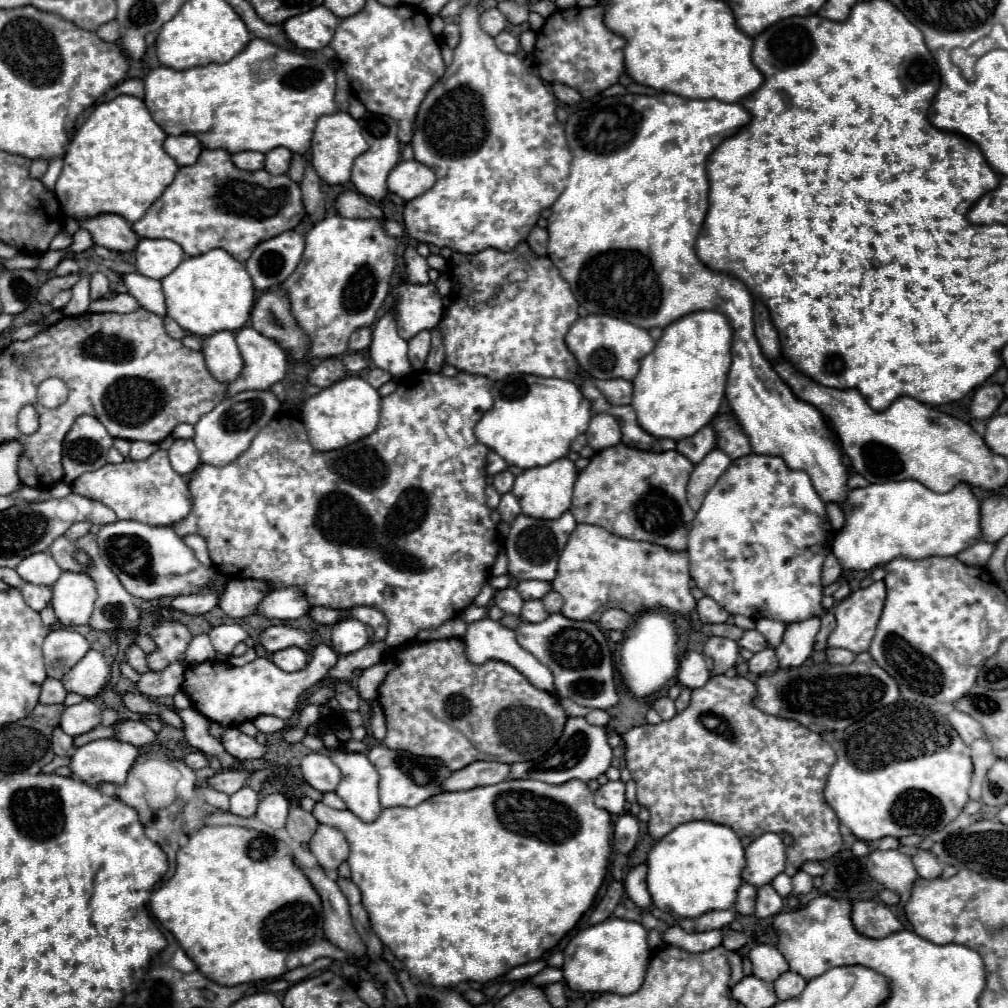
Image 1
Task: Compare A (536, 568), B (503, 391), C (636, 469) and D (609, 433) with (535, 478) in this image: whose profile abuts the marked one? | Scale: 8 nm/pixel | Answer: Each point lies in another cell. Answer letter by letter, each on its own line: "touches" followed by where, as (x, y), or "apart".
A: touches (543, 519)
B: touches (545, 464)
C: touches (572, 490)
D: apart

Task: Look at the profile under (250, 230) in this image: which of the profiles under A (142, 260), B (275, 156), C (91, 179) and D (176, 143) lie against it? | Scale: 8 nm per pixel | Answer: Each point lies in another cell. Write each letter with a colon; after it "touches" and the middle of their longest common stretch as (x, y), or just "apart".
A: touches (166, 239)
B: touches (273, 173)
C: touches (157, 198)
D: touches (193, 163)

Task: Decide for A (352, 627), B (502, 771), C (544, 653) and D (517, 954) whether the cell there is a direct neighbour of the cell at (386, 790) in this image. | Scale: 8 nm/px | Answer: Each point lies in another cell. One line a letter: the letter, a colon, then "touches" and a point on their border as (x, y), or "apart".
A: apart
B: touches (445, 780)
C: apart
D: touches (414, 805)

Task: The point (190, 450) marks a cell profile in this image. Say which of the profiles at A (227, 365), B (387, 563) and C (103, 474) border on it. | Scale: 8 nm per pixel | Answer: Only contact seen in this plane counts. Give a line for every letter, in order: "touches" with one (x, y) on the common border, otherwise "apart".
A: apart
B: touches (193, 470)
C: touches (173, 467)

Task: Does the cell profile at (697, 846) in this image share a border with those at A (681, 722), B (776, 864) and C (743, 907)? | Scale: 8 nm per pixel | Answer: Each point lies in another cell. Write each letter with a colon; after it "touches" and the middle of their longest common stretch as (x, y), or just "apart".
A: touches (702, 820)
B: touches (745, 866)
C: touches (736, 895)

